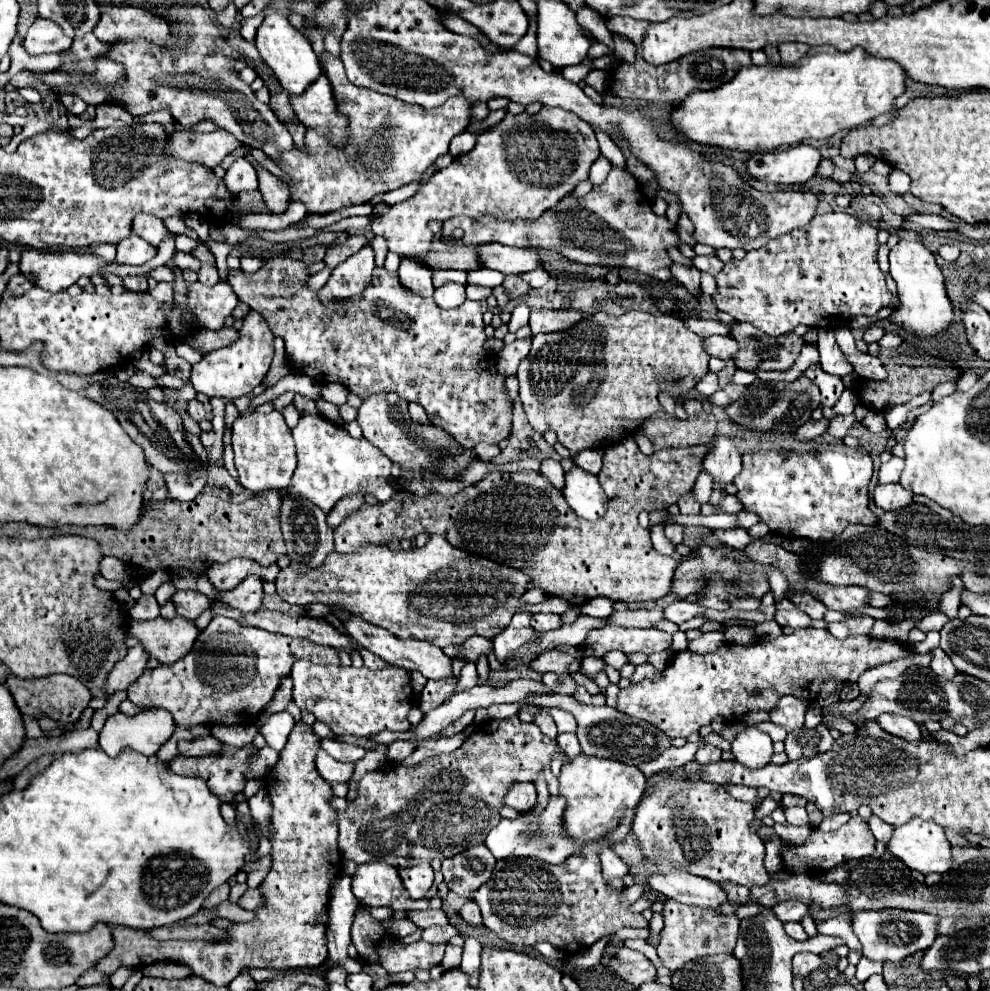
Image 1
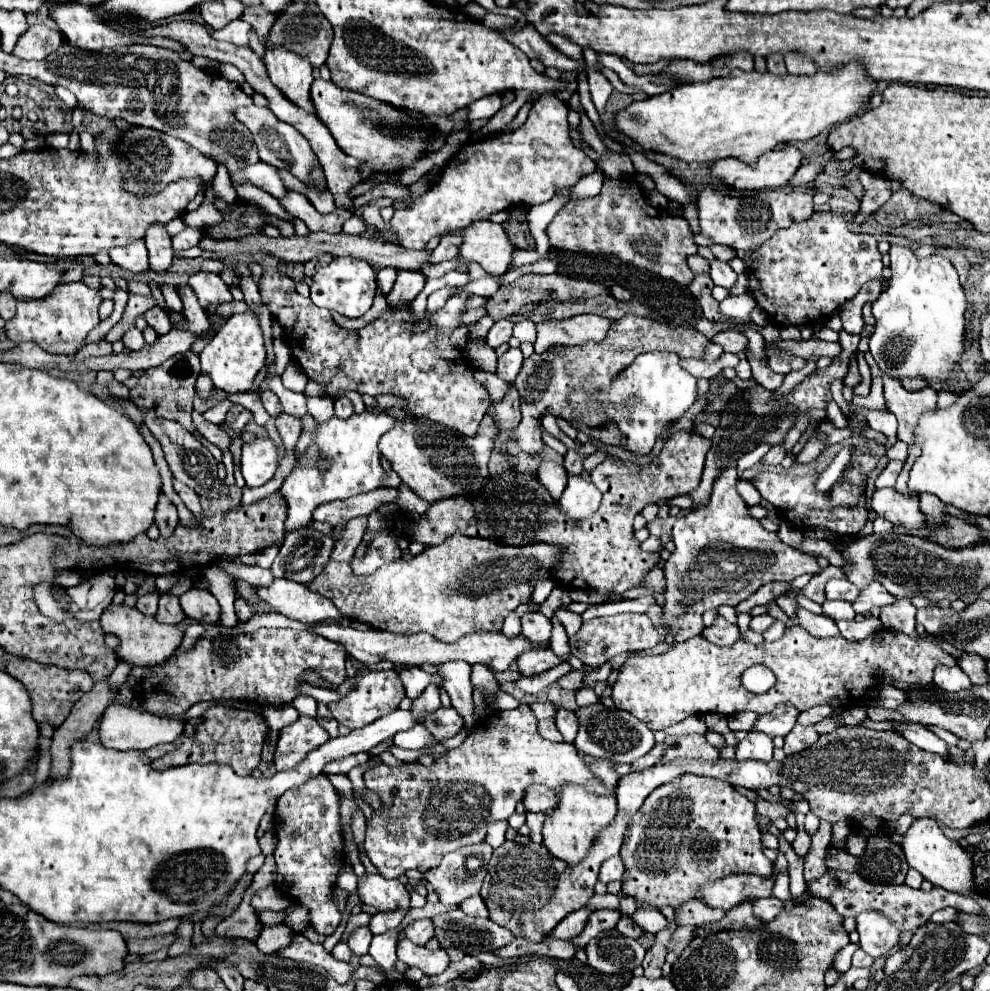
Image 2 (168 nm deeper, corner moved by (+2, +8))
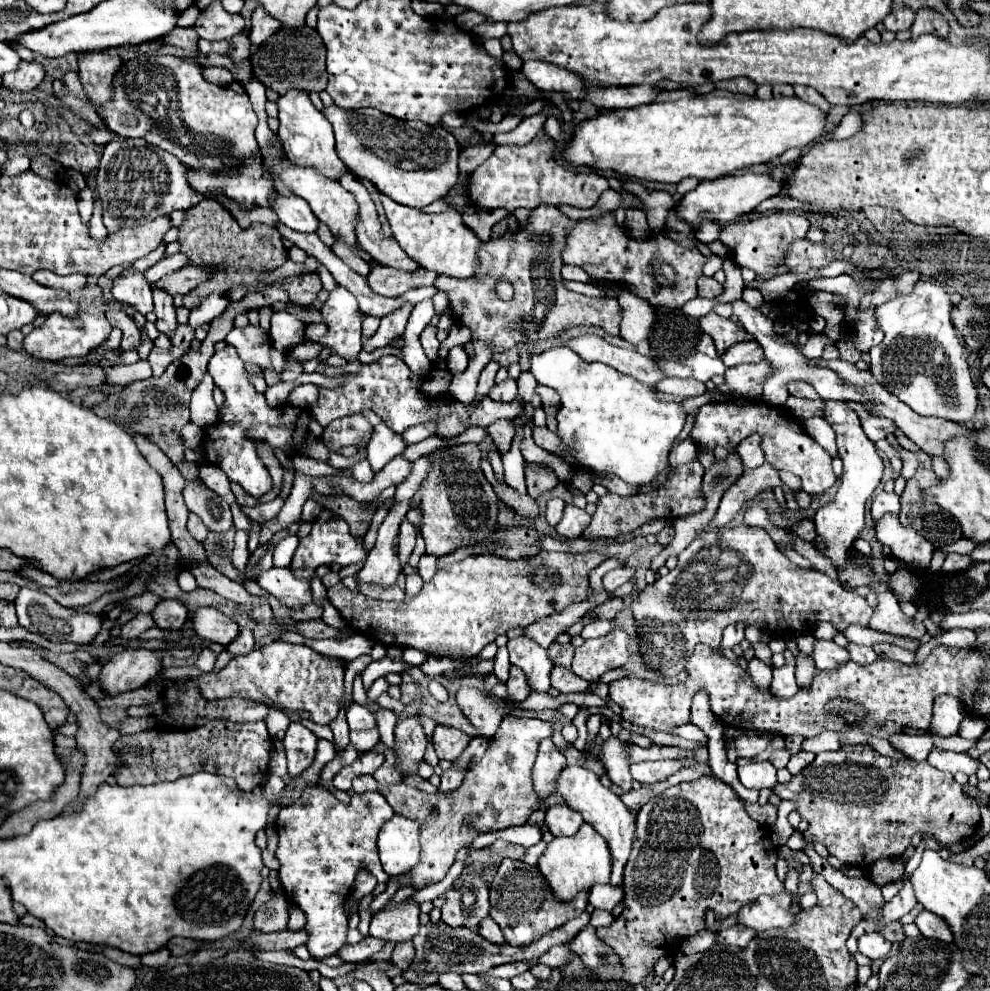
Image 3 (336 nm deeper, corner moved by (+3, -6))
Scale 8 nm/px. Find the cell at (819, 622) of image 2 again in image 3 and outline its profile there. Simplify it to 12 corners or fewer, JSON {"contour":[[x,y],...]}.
{"contour":[[815,640],[817,670],[835,670],[849,652],[833,640]]}

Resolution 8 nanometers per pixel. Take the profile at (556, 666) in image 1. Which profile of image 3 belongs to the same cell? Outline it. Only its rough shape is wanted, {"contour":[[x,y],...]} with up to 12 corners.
{"contour":[[511,666],[507,700],[523,702],[529,696],[525,674]]}

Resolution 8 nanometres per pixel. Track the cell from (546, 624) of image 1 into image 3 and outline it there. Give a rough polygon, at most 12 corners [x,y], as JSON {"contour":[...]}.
{"contour":[[527,636],[509,640],[511,664],[531,692],[551,688],[547,650]]}

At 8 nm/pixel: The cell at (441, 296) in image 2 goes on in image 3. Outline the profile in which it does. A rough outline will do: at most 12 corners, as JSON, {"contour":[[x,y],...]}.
{"contour":[[435,326],[421,334],[421,346],[431,364],[439,360],[441,342]]}

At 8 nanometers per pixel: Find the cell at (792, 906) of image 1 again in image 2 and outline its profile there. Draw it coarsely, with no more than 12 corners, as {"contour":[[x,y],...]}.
{"contour":[[770,896],[754,902],[754,914],[770,922],[784,902]]}

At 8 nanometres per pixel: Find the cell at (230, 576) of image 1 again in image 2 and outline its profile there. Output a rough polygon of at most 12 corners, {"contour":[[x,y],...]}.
{"contour":[[214,564],[202,580],[220,602],[220,624],[236,626],[236,580]]}

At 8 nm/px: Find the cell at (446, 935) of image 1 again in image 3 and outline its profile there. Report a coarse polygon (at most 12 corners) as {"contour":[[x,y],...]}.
{"contour":[[411,942],[397,944],[391,964],[405,970],[415,950]]}

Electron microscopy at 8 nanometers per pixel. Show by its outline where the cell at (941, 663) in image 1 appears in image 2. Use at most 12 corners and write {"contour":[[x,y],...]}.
{"contour":[[938,664],[934,684],[946,692],[972,686],[958,666]]}

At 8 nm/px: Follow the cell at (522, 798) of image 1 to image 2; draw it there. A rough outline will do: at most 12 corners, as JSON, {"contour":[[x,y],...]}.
{"contour":[[534,784],[522,802],[528,812],[548,812],[558,794]]}

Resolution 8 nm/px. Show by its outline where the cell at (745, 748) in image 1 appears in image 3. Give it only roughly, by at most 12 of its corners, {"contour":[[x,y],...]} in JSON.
{"contour":[[771,762],[739,766],[745,788],[773,788],[777,770]]}

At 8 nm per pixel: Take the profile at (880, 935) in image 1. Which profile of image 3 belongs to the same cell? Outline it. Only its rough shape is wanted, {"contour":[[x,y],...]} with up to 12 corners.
{"contour":[[881,934],[859,938],[859,952],[871,960],[885,958],[891,942]]}

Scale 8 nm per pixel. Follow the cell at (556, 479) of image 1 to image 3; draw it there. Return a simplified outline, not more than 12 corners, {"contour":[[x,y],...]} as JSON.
{"contour":[[549,500],[545,512],[549,526],[555,528],[563,516],[565,502]]}

